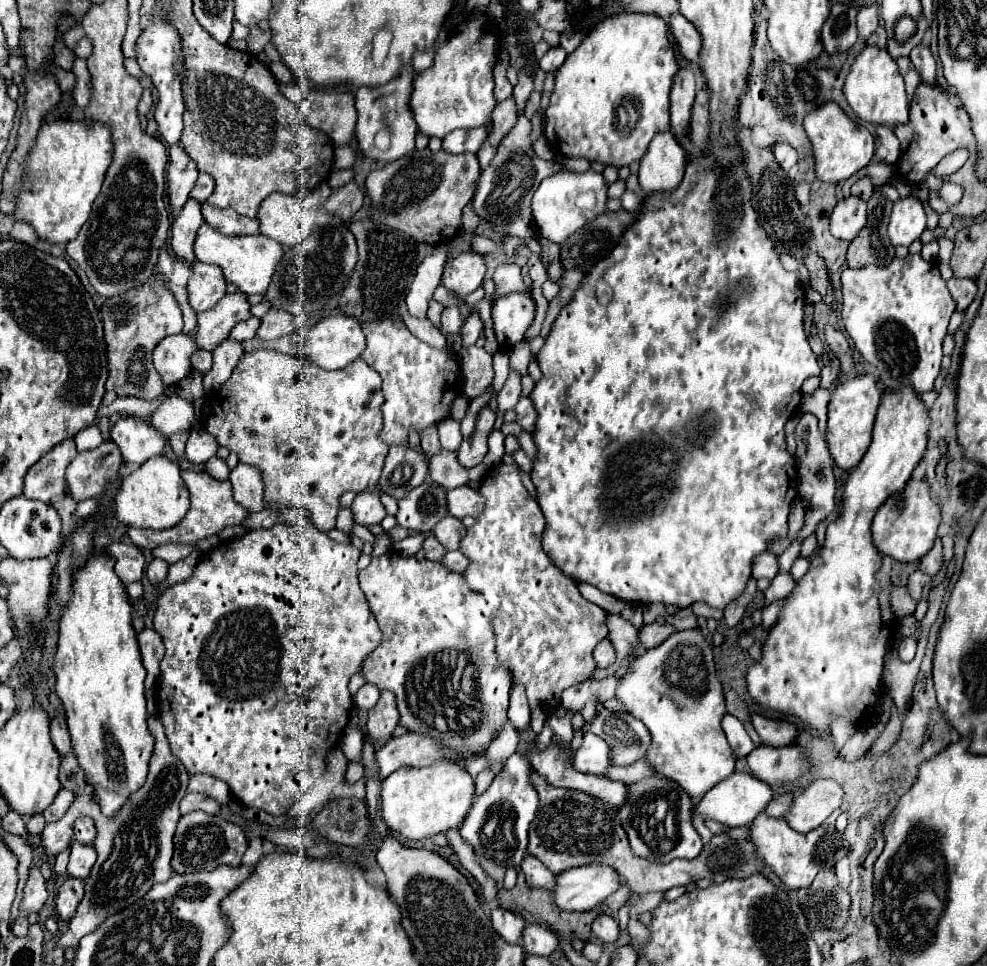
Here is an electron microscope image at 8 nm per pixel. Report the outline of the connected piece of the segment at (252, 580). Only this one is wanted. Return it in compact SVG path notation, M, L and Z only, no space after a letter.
M304 516L296 524L276 524L264 530L248 530L240 538L220 542L200 558L188 580L178 582L162 592L154 616L154 630L162 636L166 646L158 678L158 716L166 726L172 754L180 758L188 774L208 774L224 780L232 798L240 800L242 806L258 808L276 816L284 814L294 802L298 802L302 794L322 776L326 768L326 754L338 746L338 738L342 736L354 706L354 700L348 692L348 682L356 672L360 672L362 660L380 644L382 638L376 618L372 616L368 602L358 586L358 558L360 550L356 550L350 542L332 540L326 532L318 530L310 518Z

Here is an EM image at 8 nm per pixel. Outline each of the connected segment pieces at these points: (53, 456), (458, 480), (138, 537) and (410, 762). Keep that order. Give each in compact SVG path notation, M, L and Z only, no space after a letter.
M66 438L66 442L54 446L44 458L40 458L24 478L24 496L52 502L58 496L66 494L64 472L68 464L78 454L74 438Z
M440 450L440 454L430 456L428 474L438 486L450 490L450 488L456 488L456 486L464 486L464 484L468 484L472 480L482 482L484 474L486 474L486 466L480 464L476 468L464 468L458 462L456 452Z
M182 470L182 478L190 492L190 510L186 512L186 518L182 518L182 522L178 522L178 526L172 526L170 530L126 530L130 540L136 546L150 548L150 550L166 542L180 542L180 544L196 546L198 540L206 536L214 536L226 526L242 524L242 520L248 516L248 512L242 510L238 502L234 502L232 486L228 480L220 482L220 480L214 480L208 472L194 472L194 470Z
M408 732L398 738L390 738L376 754L376 776L384 780L390 776L390 772L402 768L402 766L428 766L440 758L446 758L434 738L428 738L424 734Z

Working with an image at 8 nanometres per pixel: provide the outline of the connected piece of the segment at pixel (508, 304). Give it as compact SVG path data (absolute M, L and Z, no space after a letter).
M512 292L498 298L492 306L492 320L500 350L510 350L524 340L534 320L534 300L528 292Z

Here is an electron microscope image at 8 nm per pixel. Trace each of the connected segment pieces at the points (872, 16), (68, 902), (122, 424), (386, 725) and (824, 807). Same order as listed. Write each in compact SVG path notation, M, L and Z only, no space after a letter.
M870 4L870 6L862 6L860 8L856 24L858 24L858 34L860 34L862 40L866 40L878 28L878 24L880 24L878 20L880 20L878 4Z
M68 878L60 886L60 892L56 898L56 914L60 920L68 922L74 916L74 910L82 900L82 894L84 894L84 882L78 878Z
M138 416L120 418L110 428L112 442L122 450L122 458L128 464L140 466L146 460L164 454L166 440L158 430L154 430L148 422Z
M382 692L378 704L368 712L366 734L374 744L386 742L398 726L398 710L392 692Z
M817 779L796 792L784 820L798 832L818 828L842 803L842 787L832 779Z

